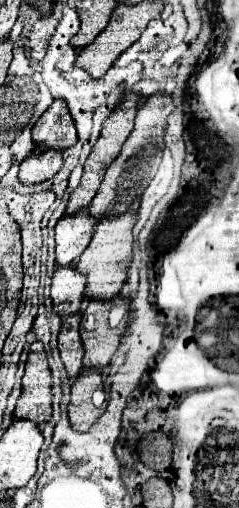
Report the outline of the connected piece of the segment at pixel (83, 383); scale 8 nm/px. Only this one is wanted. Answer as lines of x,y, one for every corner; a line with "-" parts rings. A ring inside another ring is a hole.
82,370
72,386
68,418
70,424
76,426
80,432
88,430
102,414
102,410
92,404
92,392
100,384
102,384
102,370

